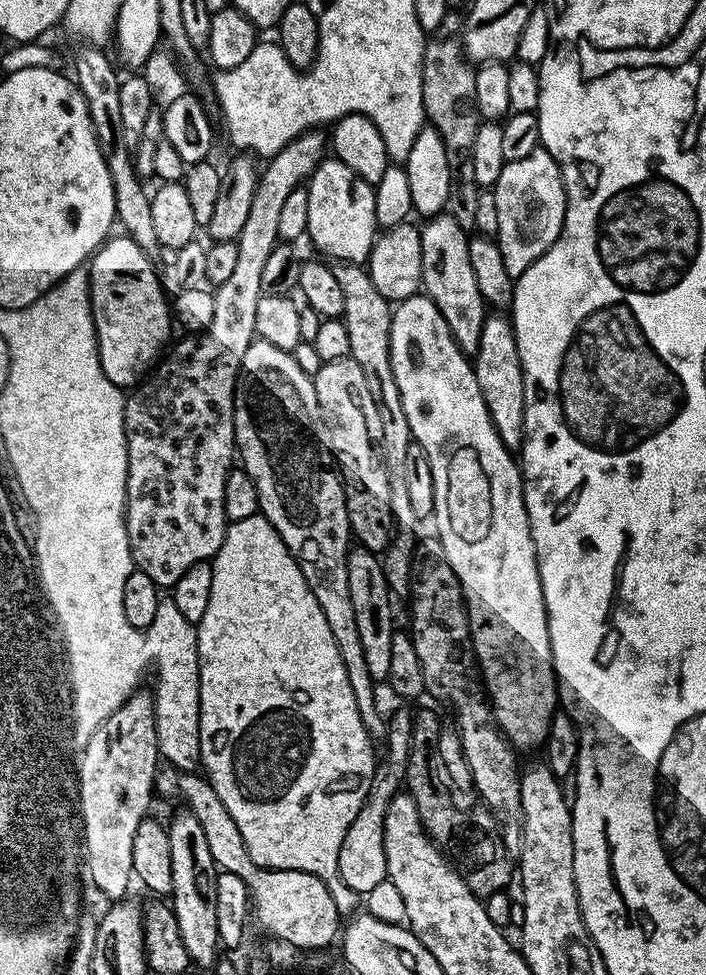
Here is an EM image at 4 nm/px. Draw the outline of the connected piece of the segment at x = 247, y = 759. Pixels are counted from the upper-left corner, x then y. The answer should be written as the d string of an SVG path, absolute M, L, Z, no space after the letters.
M263 514L231 521L224 532L222 546L217 550L211 565L210 603L207 604L206 614L202 614L199 625L195 629L200 663L200 763L203 775L211 784L214 794L222 798L222 806L226 806L230 818L234 818L234 826L238 826L240 843L244 845L244 849L248 851L248 857L257 867L282 871L306 871L308 874L314 874L320 880L327 881L329 893L332 895L333 909L340 914L355 913L358 894L337 878L338 854L350 824L358 817L359 808L367 798L367 790L378 760L376 756L372 757L374 744L362 726L354 690L350 690L350 678L346 674L346 666L338 654L334 634L330 634L330 626L326 626L326 614L322 614L322 606L318 606L318 598L310 594L310 586L302 570L296 565L292 551L284 545L278 530L274 530L272 523Z

